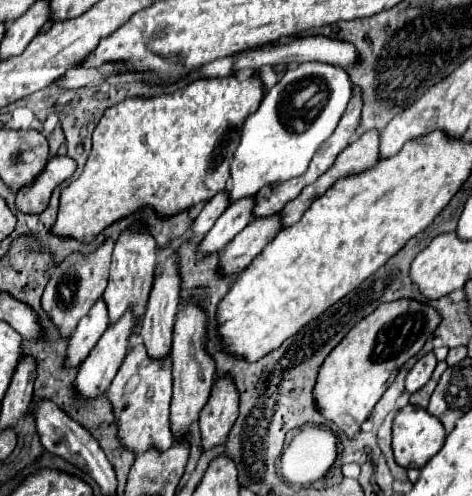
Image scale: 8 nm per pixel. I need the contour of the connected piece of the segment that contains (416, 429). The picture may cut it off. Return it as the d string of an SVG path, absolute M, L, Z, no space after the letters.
M406 405L394 417L394 459L406 469L422 469L442 449L444 439L442 423L422 407Z

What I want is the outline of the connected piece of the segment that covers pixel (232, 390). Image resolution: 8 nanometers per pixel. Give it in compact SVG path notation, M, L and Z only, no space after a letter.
M222 375L222 379L218 377L198 419L204 449L226 441L226 435L238 417L238 401L240 395L234 379L230 379L230 375Z

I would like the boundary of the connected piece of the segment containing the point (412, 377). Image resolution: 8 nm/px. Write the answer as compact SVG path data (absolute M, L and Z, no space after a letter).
M426 353L424 357L420 357L420 359L416 361L416 365L408 371L408 377L406 377L406 391L414 393L414 391L418 391L420 387L424 387L424 385L428 383L430 375L432 375L436 363L438 363L438 361L436 361L434 353Z

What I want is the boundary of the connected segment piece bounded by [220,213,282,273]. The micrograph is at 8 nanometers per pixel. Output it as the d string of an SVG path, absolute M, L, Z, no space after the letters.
M282 215L256 217L252 219L244 231L240 231L222 251L222 271L224 273L240 273L244 271L252 259L282 231Z

